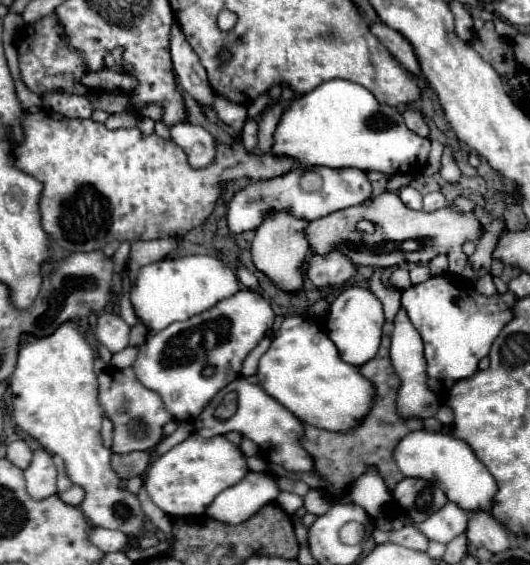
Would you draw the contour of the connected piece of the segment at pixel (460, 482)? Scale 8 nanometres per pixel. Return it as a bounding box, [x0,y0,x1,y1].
[393,428,497,512]

